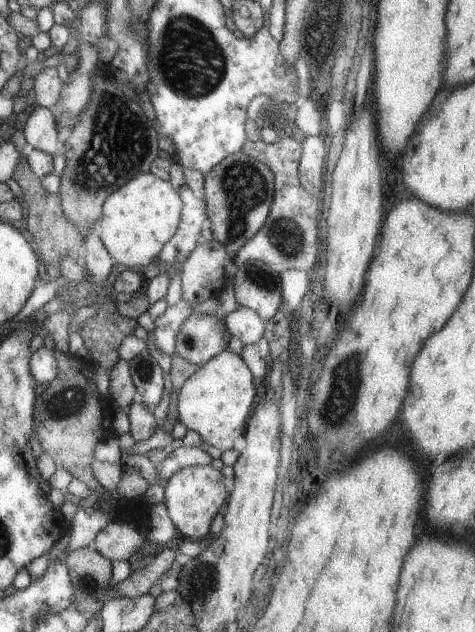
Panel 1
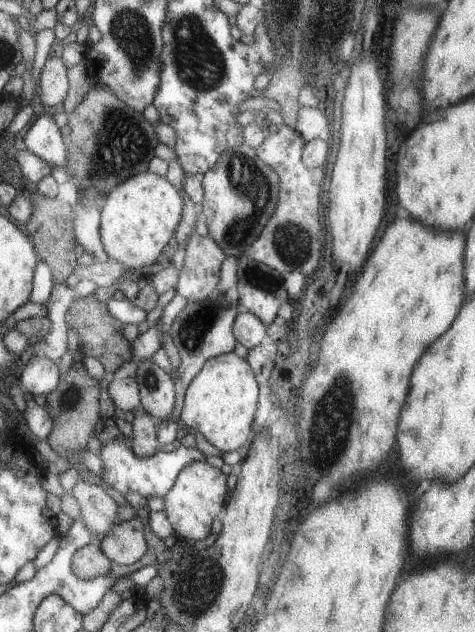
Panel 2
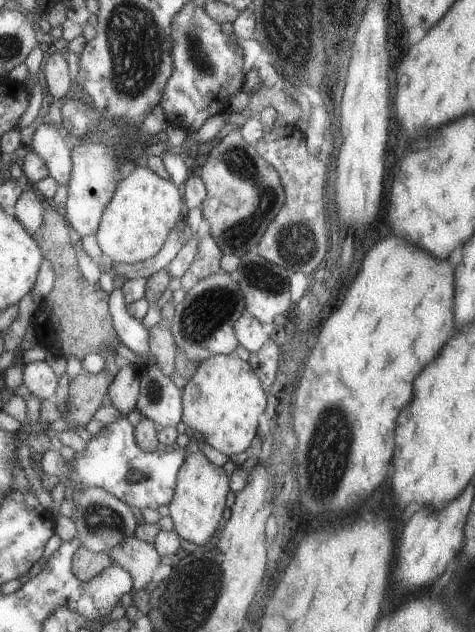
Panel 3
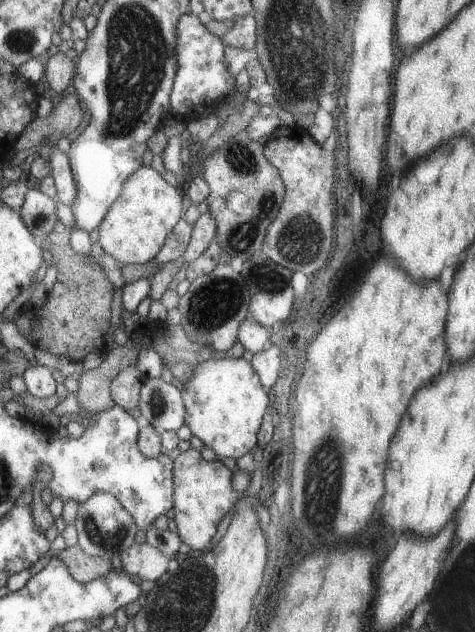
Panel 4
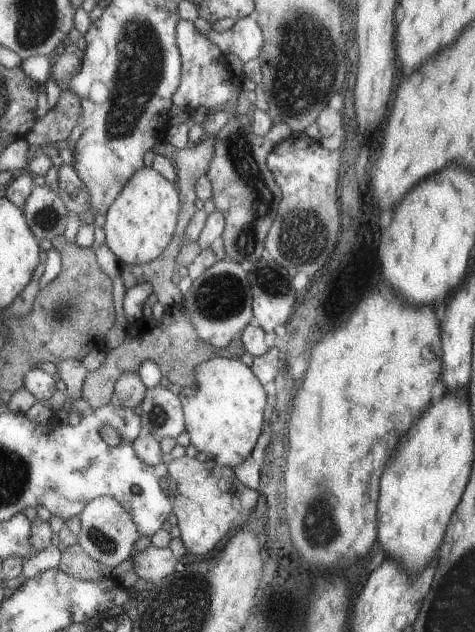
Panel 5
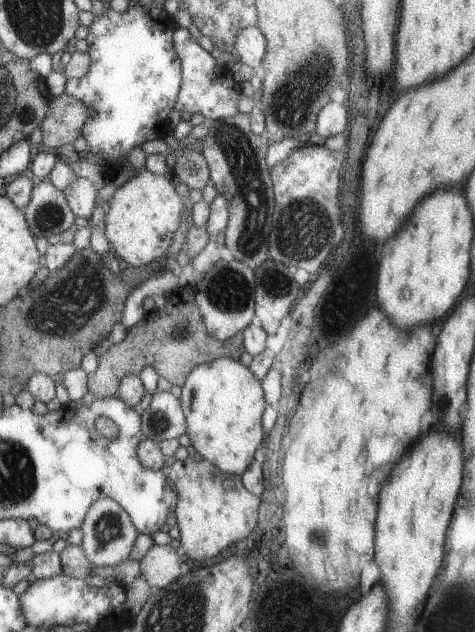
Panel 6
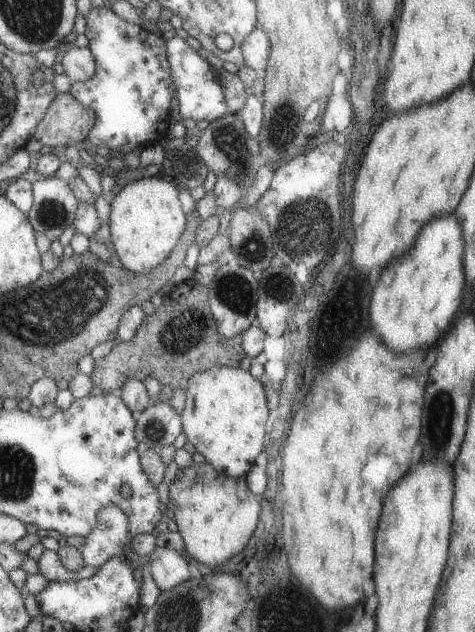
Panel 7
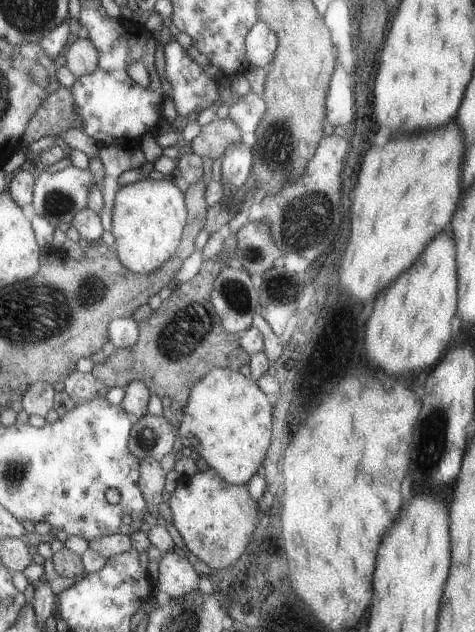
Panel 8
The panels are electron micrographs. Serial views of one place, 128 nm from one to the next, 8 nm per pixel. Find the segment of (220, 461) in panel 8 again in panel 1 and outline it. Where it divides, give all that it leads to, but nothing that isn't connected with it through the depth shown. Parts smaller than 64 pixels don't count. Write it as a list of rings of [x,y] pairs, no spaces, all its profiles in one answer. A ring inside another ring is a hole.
[[[223,350],[197,368],[178,391],[177,417],[187,430],[197,432],[202,442],[219,451],[233,449],[235,438],[245,434],[253,406],[253,378],[242,356]]]

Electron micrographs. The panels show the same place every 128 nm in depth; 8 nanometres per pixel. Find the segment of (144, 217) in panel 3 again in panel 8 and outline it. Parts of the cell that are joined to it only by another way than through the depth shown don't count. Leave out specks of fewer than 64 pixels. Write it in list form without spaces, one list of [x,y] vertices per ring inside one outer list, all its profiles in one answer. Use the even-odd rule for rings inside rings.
[[[145,176],[133,184],[121,186],[115,193],[110,230],[115,238],[115,252],[118,260],[134,274],[145,275],[159,269],[159,266],[162,266],[178,249],[179,238],[182,238],[181,230],[186,227],[185,206],[183,194],[169,180]]]

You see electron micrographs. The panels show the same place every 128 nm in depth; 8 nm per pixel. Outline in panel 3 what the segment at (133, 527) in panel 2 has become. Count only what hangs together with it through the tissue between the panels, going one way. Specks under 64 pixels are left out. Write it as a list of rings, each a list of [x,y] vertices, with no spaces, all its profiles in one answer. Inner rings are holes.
[[[135,534],[109,548],[107,553],[113,564],[119,565],[133,576],[133,590],[141,590],[151,581],[151,574],[160,565],[162,557],[155,552],[153,543],[147,543]]]

